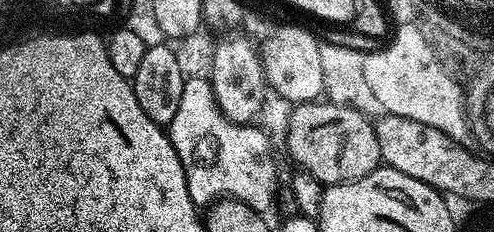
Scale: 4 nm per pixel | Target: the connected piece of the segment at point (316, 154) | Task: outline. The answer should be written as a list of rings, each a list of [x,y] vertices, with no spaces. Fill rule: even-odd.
[[[327,99],[293,104],[292,113],[289,115],[288,133],[283,144],[288,147],[288,153],[292,156],[293,163],[297,165],[295,168],[320,181],[324,187],[357,181],[370,175],[370,171],[381,168],[382,165],[377,126],[351,104],[336,105]]]

